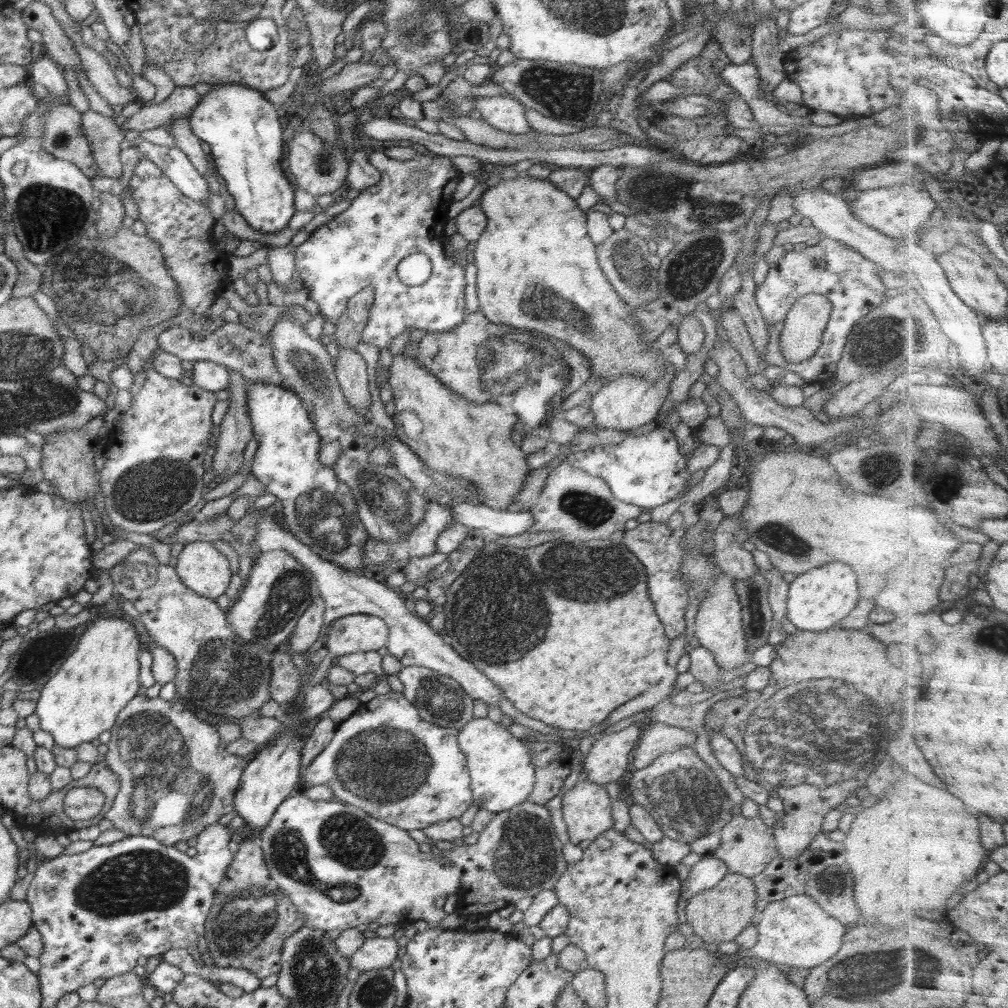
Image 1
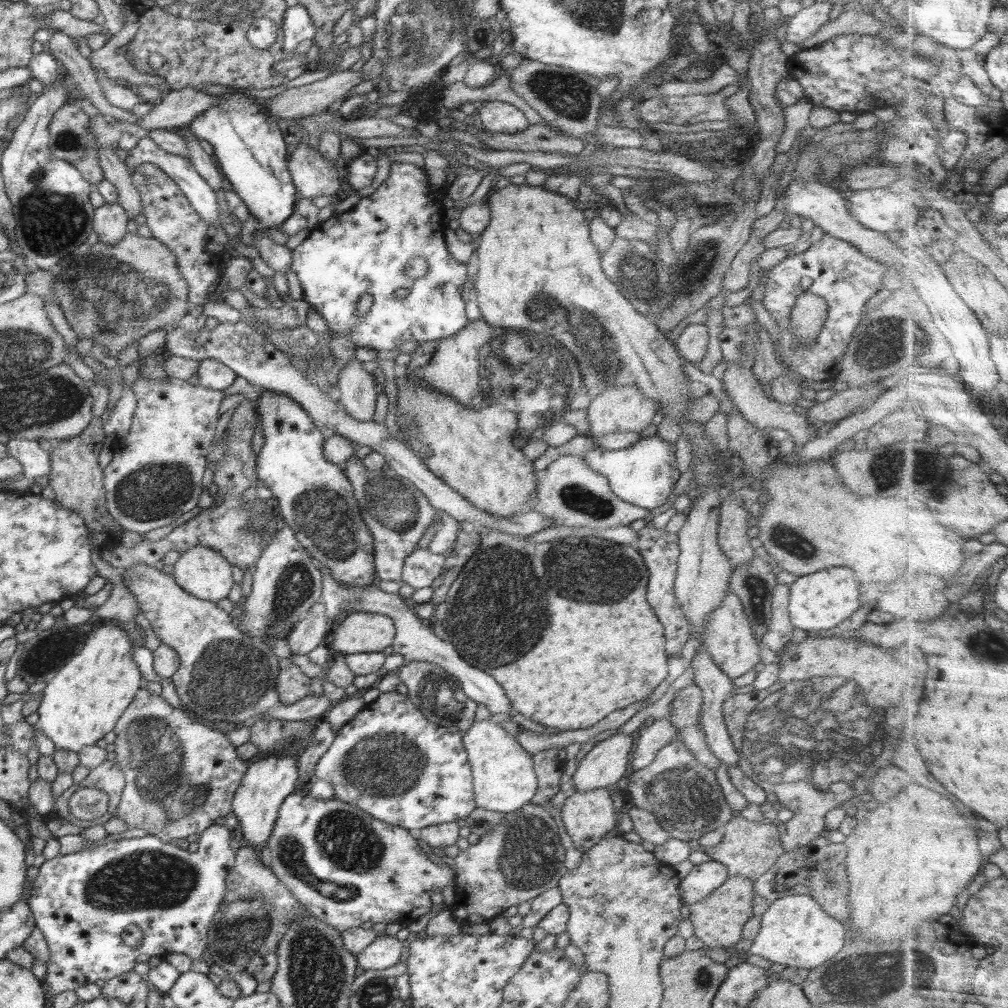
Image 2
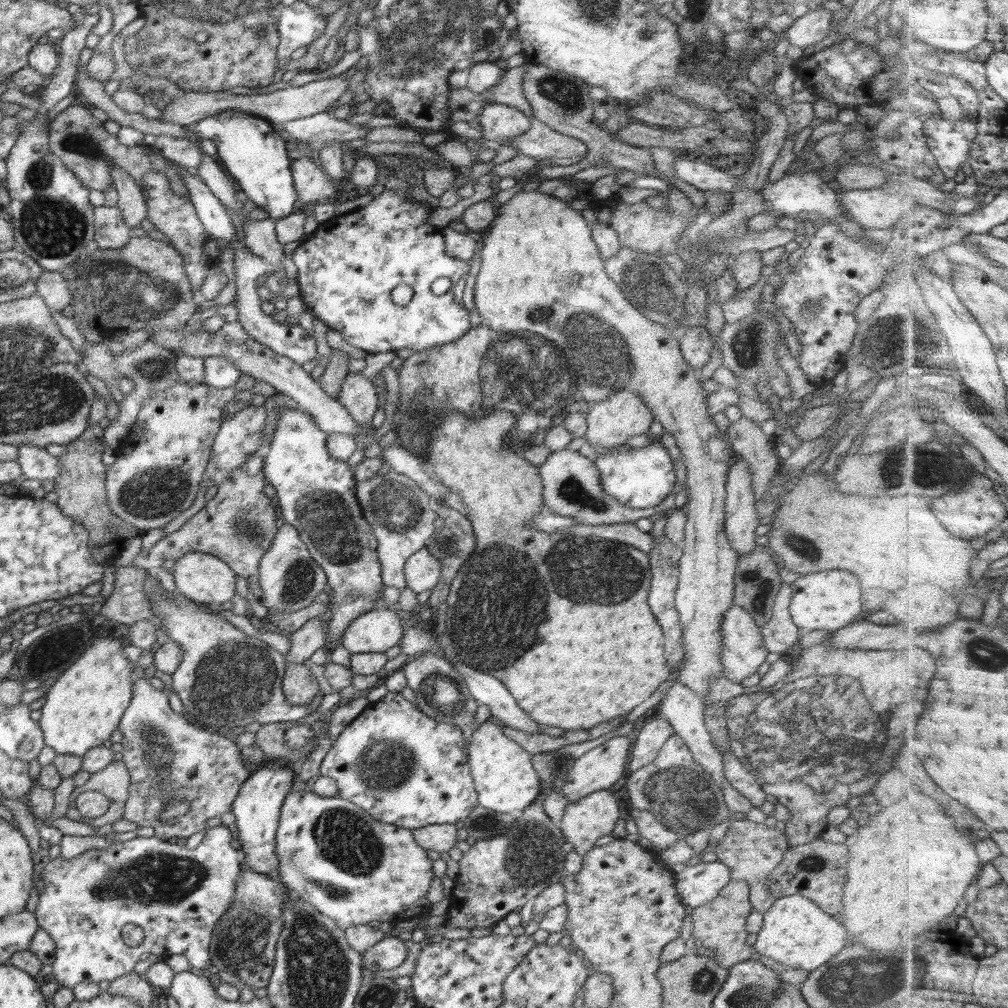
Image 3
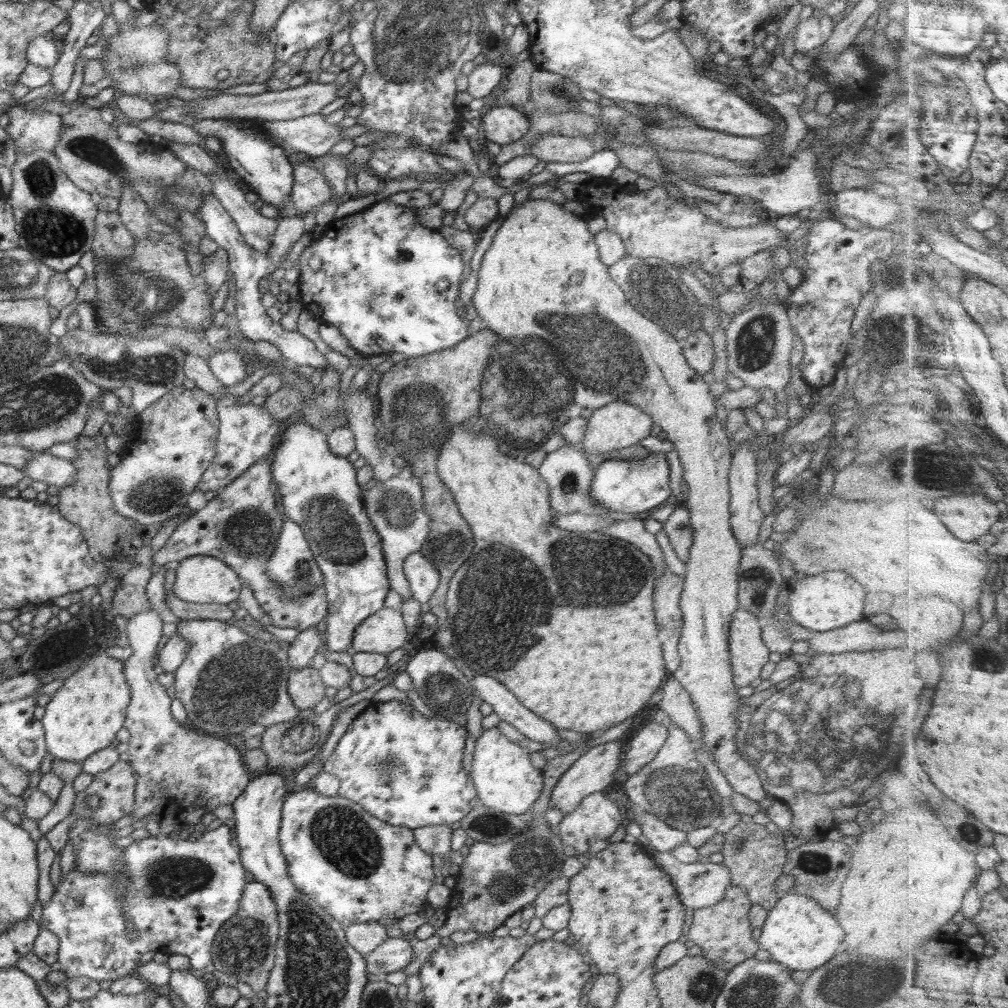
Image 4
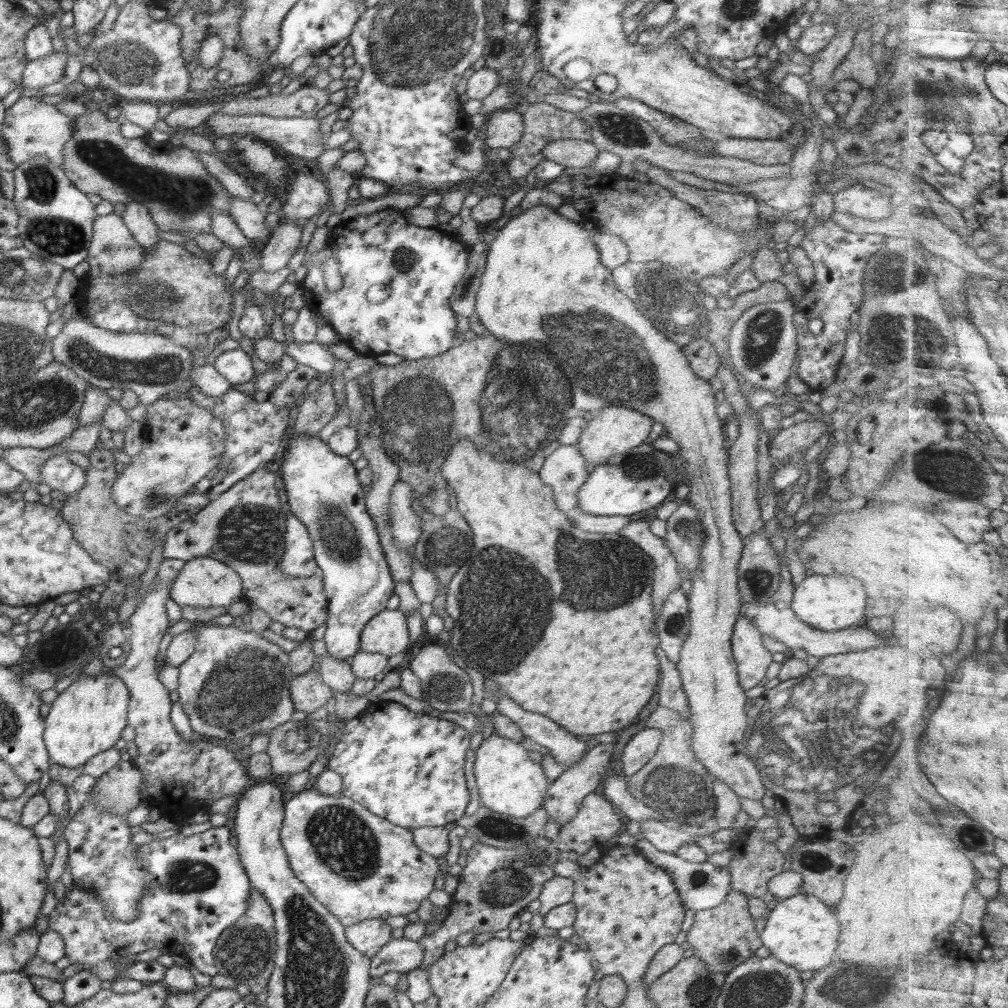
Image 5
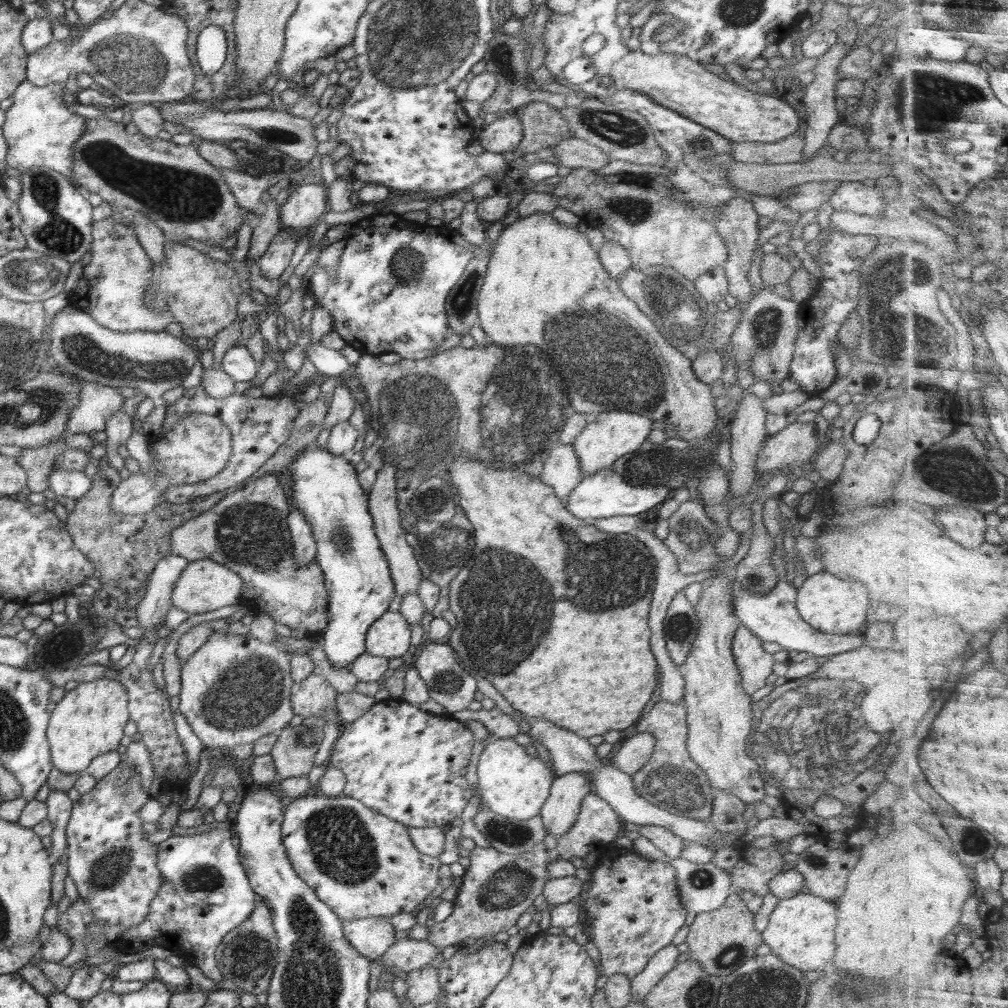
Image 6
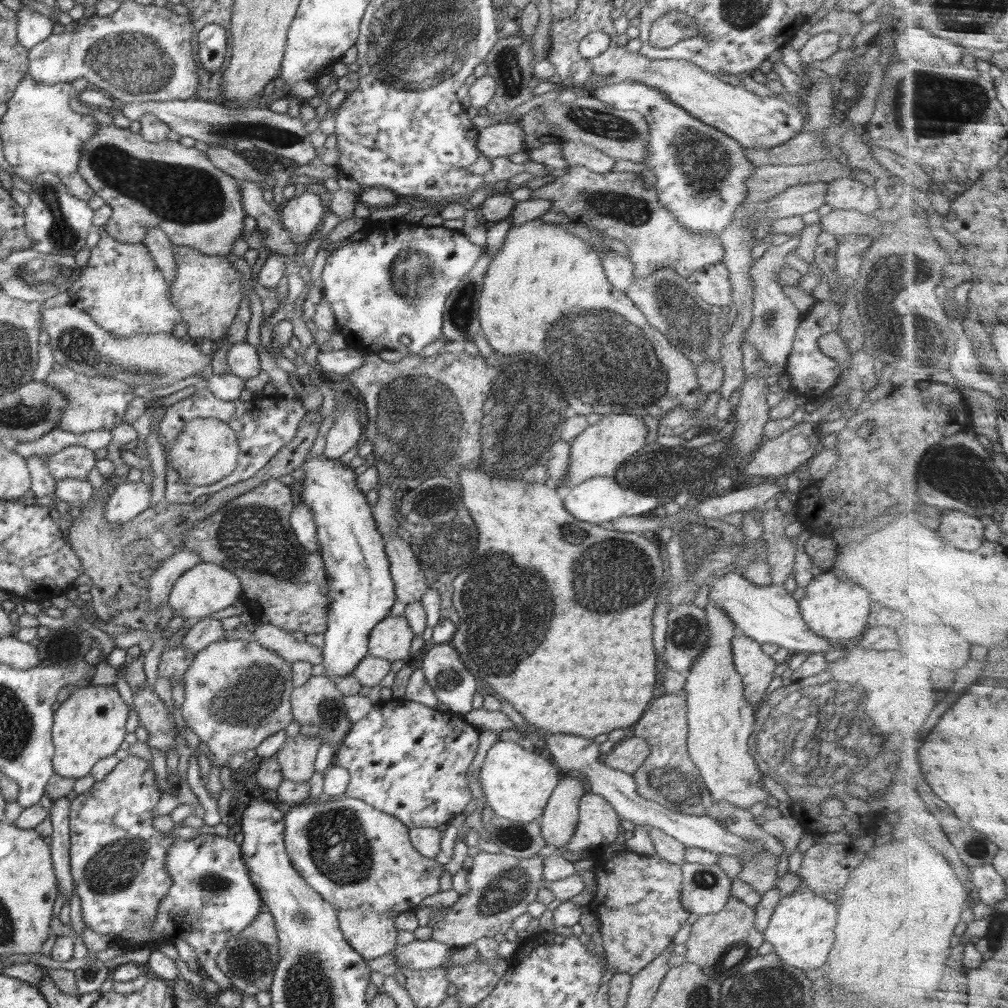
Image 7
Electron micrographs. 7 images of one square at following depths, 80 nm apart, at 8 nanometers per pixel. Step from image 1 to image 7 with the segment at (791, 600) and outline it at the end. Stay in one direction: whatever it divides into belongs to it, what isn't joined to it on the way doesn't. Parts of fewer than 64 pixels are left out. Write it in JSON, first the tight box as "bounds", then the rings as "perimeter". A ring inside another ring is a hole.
{"bounds":[798,571,870,644],"perimeter":[[[831,571],[815,574],[804,587],[804,597],[798,602],[804,622],[822,638],[844,644],[862,636],[870,614],[868,592],[852,580],[842,581]]]}

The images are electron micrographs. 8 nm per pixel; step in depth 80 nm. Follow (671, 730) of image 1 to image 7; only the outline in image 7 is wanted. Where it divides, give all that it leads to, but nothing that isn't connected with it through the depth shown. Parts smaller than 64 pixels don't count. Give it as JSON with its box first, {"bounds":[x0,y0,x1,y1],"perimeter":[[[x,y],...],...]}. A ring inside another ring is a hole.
{"bounds":[604,736,650,774],"perimeter":[[[639,736],[628,737],[616,743],[612,751],[606,756],[604,766],[634,774],[644,764],[650,755],[650,745],[647,740]]]}

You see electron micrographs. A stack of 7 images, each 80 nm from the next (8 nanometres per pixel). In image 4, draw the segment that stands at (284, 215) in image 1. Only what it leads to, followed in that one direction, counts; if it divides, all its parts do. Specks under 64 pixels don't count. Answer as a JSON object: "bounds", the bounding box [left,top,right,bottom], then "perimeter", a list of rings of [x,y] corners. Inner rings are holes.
{"bounds":[193,119,293,209],"perimeter":[[[210,119],[200,120],[193,124],[193,129],[202,137],[216,136],[222,142],[222,154],[226,156],[230,168],[236,171],[246,184],[248,190],[256,192],[260,200],[270,206],[275,206],[278,209],[283,209],[291,200],[292,187],[293,187],[293,167],[288,161],[281,144],[274,140],[270,135],[267,135],[258,125],[254,124],[254,120],[230,120],[226,119]]]}

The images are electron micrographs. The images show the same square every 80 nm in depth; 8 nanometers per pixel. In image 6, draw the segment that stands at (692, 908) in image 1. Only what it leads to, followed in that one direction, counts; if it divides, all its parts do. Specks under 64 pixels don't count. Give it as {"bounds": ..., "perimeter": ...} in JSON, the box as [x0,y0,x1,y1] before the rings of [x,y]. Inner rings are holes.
{"bounds":[685,892,764,979],"perimeter":[[[737,892],[732,894],[718,910],[696,915],[694,922],[689,926],[685,940],[689,946],[688,951],[691,958],[700,964],[708,974],[724,979],[725,976],[734,972],[734,969],[737,969],[744,960],[752,958],[755,950],[764,943],[761,932],[758,932],[754,925],[754,913],[746,907]]]}

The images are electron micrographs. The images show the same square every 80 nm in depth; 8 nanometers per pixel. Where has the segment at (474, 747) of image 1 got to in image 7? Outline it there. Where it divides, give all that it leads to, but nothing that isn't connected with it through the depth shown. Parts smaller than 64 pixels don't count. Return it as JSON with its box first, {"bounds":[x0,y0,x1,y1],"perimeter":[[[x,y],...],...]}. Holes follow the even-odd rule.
{"bounds":[479,740,562,824],"perimeter":[[[499,740],[494,744],[479,770],[479,781],[484,790],[486,803],[497,816],[526,824],[540,821],[544,808],[558,786],[562,773],[544,756],[526,751],[515,741]]]}

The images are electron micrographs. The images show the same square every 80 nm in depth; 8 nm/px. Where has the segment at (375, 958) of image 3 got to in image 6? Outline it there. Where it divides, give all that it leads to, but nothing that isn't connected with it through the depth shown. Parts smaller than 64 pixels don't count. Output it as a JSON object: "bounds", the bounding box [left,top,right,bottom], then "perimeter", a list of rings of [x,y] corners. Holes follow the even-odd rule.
{"bounds":[370,939,442,986],"perimeter":[[[399,939],[381,957],[372,961],[370,982],[374,986],[374,982],[379,980],[378,977],[383,972],[381,964],[385,964],[387,968],[392,970],[407,973],[428,966],[440,954],[442,954],[442,950],[425,940]]]}

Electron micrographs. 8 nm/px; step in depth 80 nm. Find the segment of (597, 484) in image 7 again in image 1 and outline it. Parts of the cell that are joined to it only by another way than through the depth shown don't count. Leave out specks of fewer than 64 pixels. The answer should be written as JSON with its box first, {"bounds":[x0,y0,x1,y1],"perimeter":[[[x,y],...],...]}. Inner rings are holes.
{"bounds":[566,426,699,510],"perimeter":[[[651,426],[642,436],[630,436],[618,444],[598,445],[576,451],[566,459],[570,466],[605,480],[614,498],[650,510],[674,500],[680,492],[686,490],[690,480],[693,482],[699,478],[699,475],[688,473],[686,467],[692,453],[681,453],[676,435],[671,430]]]}

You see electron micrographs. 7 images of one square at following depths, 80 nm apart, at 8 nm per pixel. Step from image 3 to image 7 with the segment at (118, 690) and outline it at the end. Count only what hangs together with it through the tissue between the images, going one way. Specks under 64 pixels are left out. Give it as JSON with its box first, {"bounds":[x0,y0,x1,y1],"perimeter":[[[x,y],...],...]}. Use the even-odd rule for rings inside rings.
{"bounds":[51,685,129,780],"perimeter":[[[88,685],[70,693],[53,716],[51,731],[56,752],[53,758],[55,773],[62,778],[78,780],[90,775],[98,760],[113,756],[128,734],[125,729],[128,712],[129,706],[115,685]]]}

